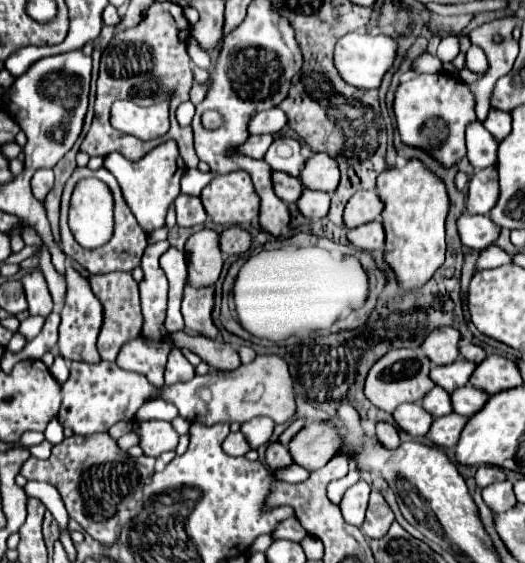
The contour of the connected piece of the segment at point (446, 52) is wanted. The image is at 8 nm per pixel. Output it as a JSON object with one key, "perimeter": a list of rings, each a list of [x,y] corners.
{"perimeter":[[[448,35],[446,39],[440,41],[438,45],[438,59],[442,61],[442,69],[440,71],[446,71],[446,73],[452,73],[452,75],[458,75],[460,71],[454,67],[454,59],[456,55],[460,53],[460,37],[458,35]]]}

